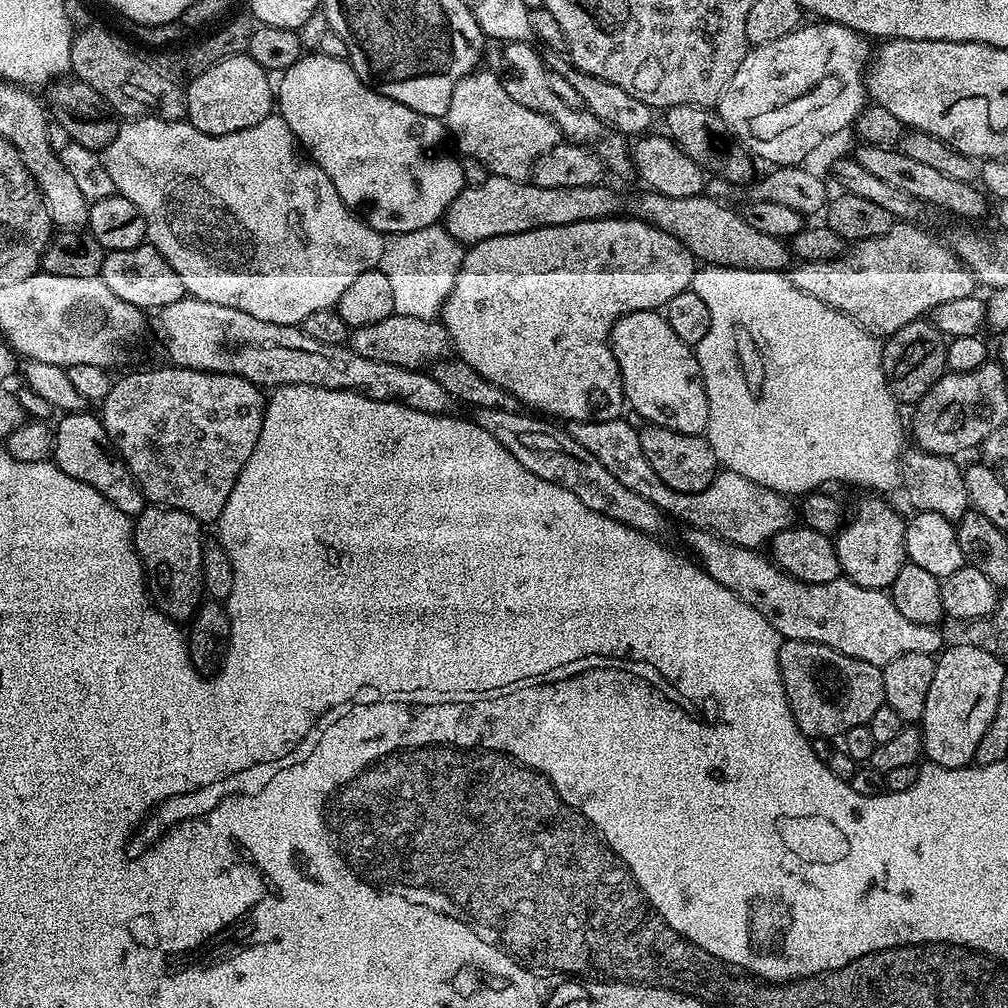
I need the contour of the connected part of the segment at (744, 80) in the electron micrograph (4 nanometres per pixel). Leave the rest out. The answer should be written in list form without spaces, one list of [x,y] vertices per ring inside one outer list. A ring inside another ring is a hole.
[[[812,22],[816,24],[805,23],[803,26],[795,28],[786,38],[778,38],[775,42],[766,42],[749,47],[746,58],[742,58],[742,66],[734,70],[734,78],[726,86],[726,90],[720,95],[718,111],[720,114],[720,124],[728,127],[733,132],[735,139],[743,147],[747,148],[753,157],[761,156],[764,160],[769,160],[772,166],[800,166],[805,163],[804,159],[819,146],[823,140],[828,140],[831,136],[839,134],[843,128],[851,129],[858,117],[860,111],[866,107],[866,65],[870,60],[870,48],[868,52],[869,41],[861,36],[859,32],[850,30],[841,24],[829,24],[827,22]]]

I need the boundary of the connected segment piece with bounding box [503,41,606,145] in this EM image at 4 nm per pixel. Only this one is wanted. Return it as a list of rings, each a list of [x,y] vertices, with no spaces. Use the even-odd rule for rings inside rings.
[[[529,41],[510,42],[504,47],[504,60],[508,64],[512,77],[507,77],[505,88],[514,102],[521,103],[527,109],[541,113],[552,120],[558,126],[561,137],[573,144],[591,145],[597,143],[606,135],[606,129],[602,121],[594,117],[594,114],[585,108],[576,108],[563,102],[554,90],[550,90],[548,69],[543,58],[536,52]]]

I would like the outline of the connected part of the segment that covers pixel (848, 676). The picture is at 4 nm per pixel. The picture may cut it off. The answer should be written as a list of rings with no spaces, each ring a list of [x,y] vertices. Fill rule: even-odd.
[[[784,640],[778,662],[794,722],[798,722],[809,738],[843,737],[850,726],[867,724],[870,718],[874,718],[874,710],[885,704],[881,665],[862,662],[825,644],[805,640]]]

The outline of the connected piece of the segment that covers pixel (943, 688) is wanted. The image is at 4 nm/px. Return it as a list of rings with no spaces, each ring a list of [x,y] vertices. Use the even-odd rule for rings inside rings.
[[[961,642],[945,647],[936,660],[934,678],[926,694],[926,710],[918,722],[923,755],[927,763],[947,768],[967,768],[975,761],[978,742],[998,710],[1006,665],[994,654],[978,650],[978,646]]]

